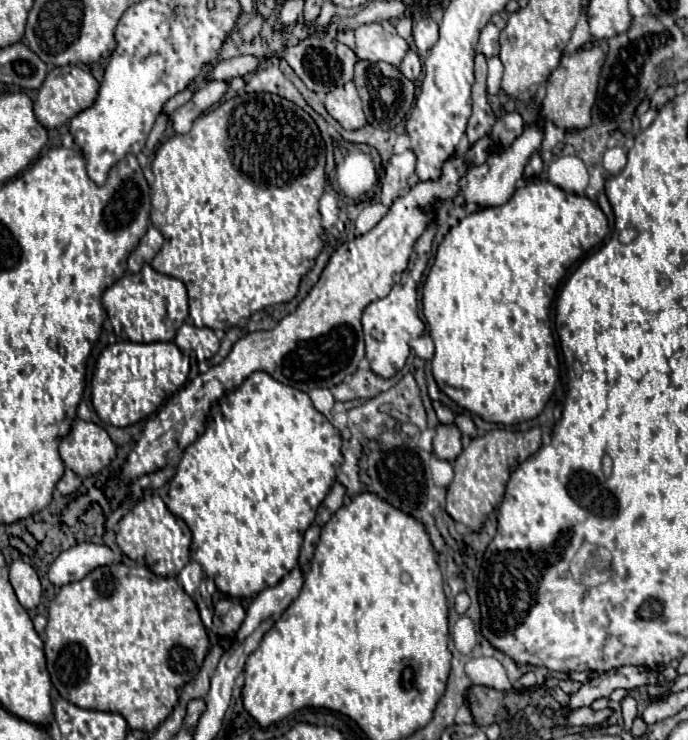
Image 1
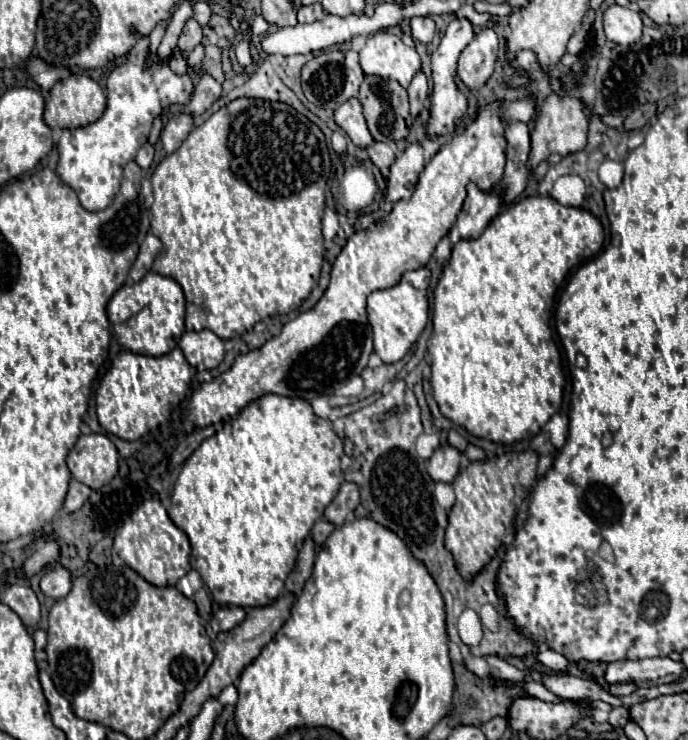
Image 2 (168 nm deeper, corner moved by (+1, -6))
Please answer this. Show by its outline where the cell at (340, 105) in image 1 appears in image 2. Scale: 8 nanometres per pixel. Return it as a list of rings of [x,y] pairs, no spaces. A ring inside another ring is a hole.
[[[357,98],[347,100],[335,110],[335,122],[349,134],[353,144],[357,144],[359,148],[369,148],[369,144],[375,142],[367,130],[367,122],[361,112],[361,102]]]

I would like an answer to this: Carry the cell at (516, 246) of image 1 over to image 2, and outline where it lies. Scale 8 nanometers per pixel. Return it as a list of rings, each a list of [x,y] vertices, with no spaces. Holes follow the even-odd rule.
[[[529,196],[523,198],[519,202],[515,202],[513,206],[505,208],[503,212],[497,214],[497,218],[485,228],[485,232],[475,238],[475,240],[463,240],[459,244],[453,246],[449,264],[443,272],[443,276],[439,278],[439,284],[435,288],[435,300],[433,300],[433,334],[427,342],[429,348],[429,356],[431,356],[431,386],[433,386],[433,398],[439,404],[439,410],[445,418],[449,418],[451,422],[455,422],[457,426],[463,426],[471,436],[477,438],[485,438],[491,440],[495,444],[513,444],[517,440],[527,440],[531,436],[535,436],[545,422],[561,408],[563,402],[563,386],[565,386],[565,374],[563,374],[563,366],[561,366],[561,354],[559,348],[553,340],[553,332],[551,332],[551,306],[553,306],[553,298],[555,298],[555,290],[557,286],[563,282],[563,278],[567,276],[567,272],[581,264],[583,260],[590,259],[595,256],[599,250],[603,248],[603,228],[599,224],[599,220],[583,208],[565,208],[561,206],[557,200],[553,200],[551,196]]]

